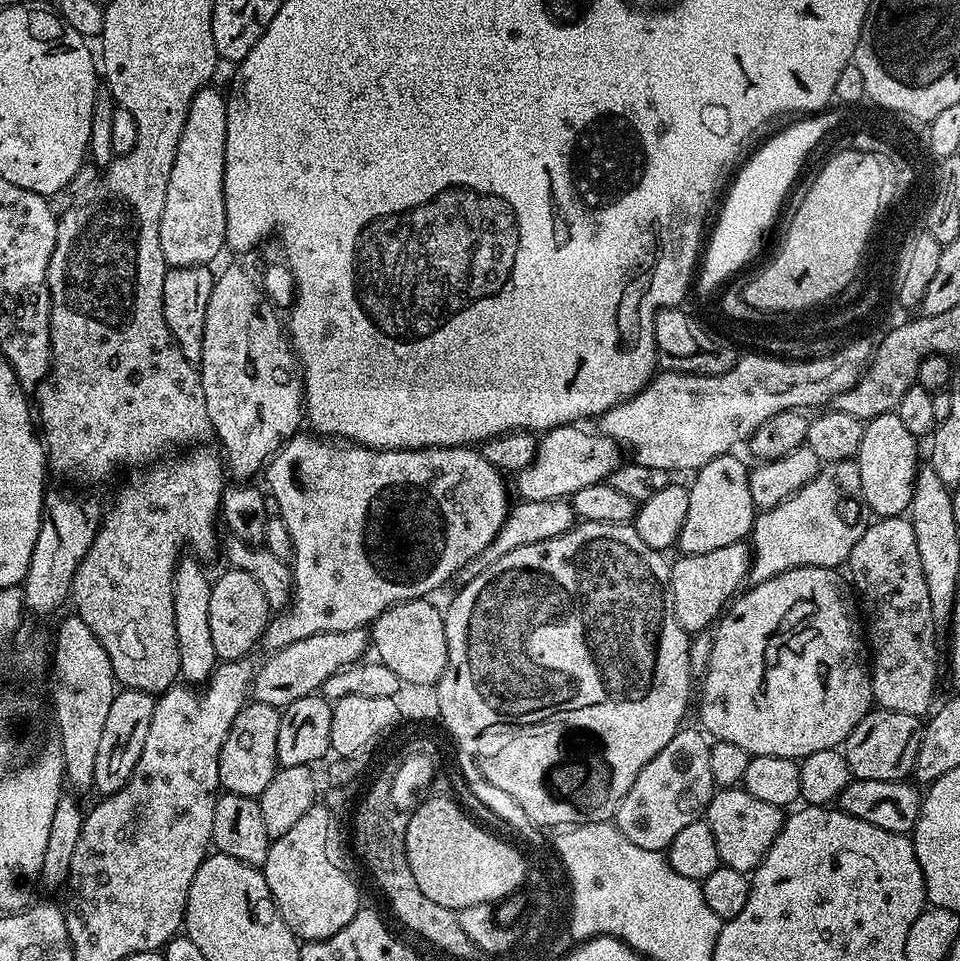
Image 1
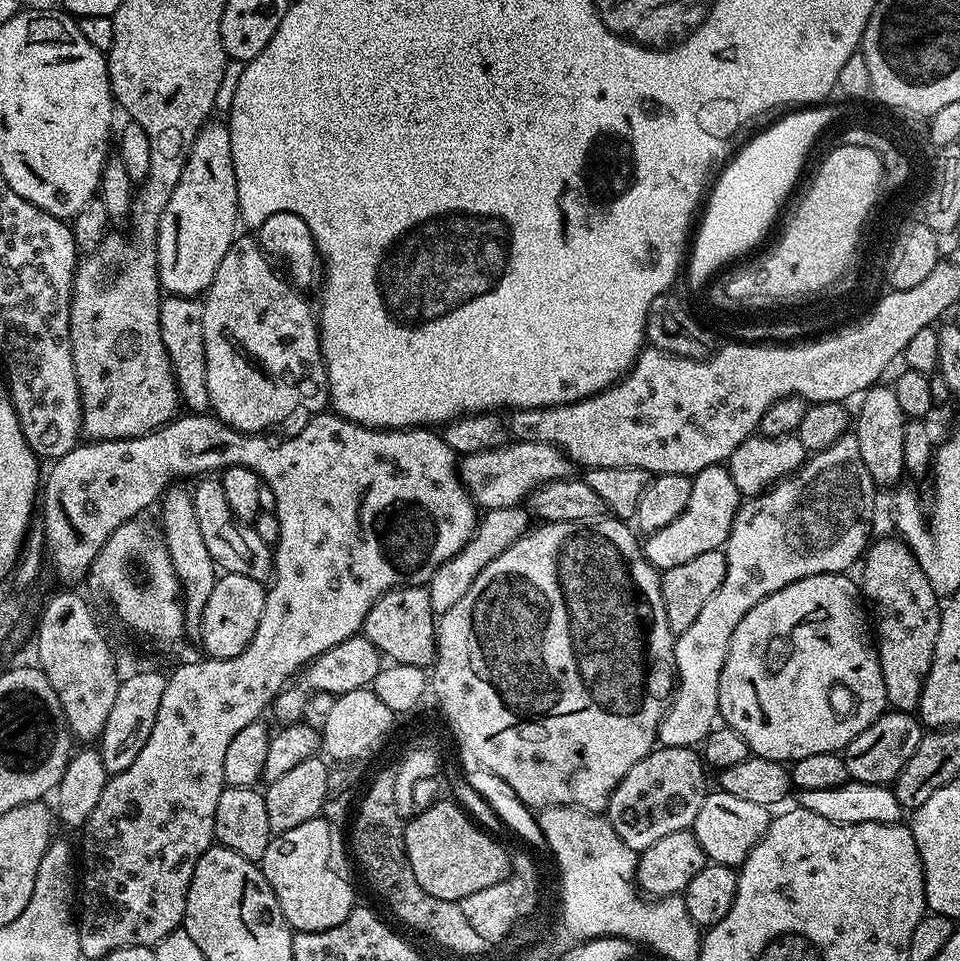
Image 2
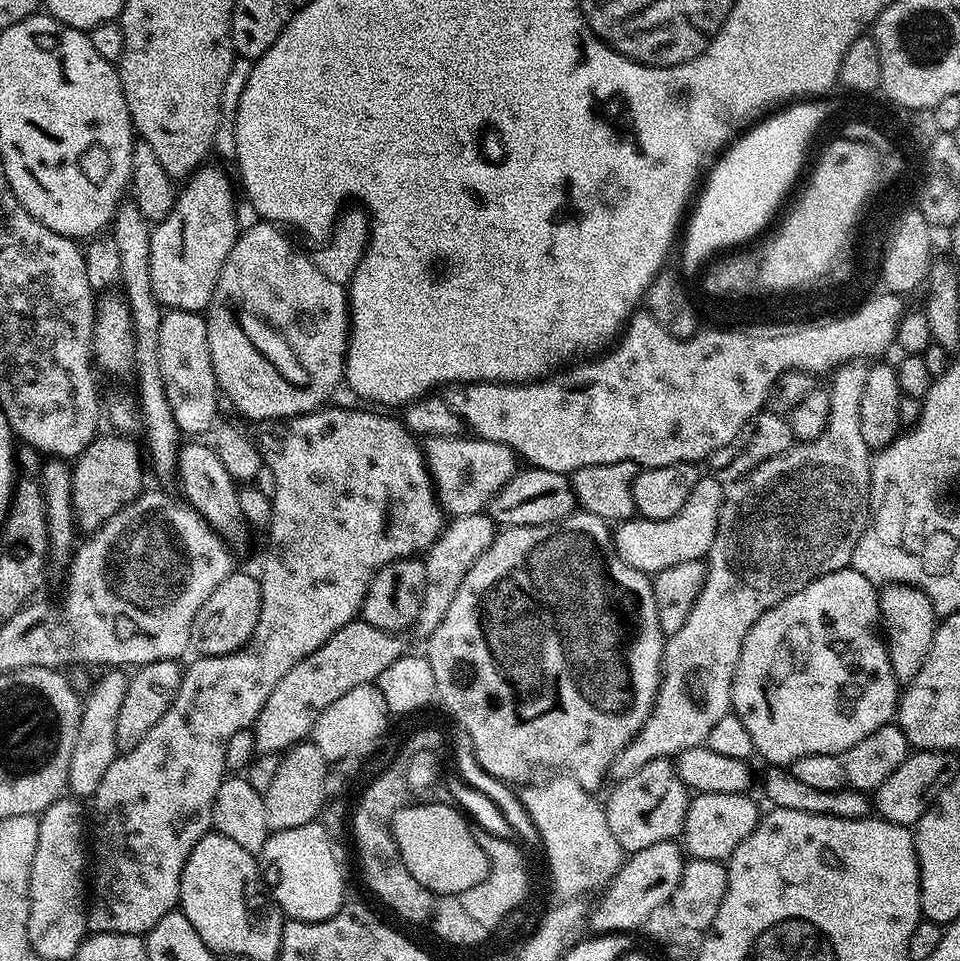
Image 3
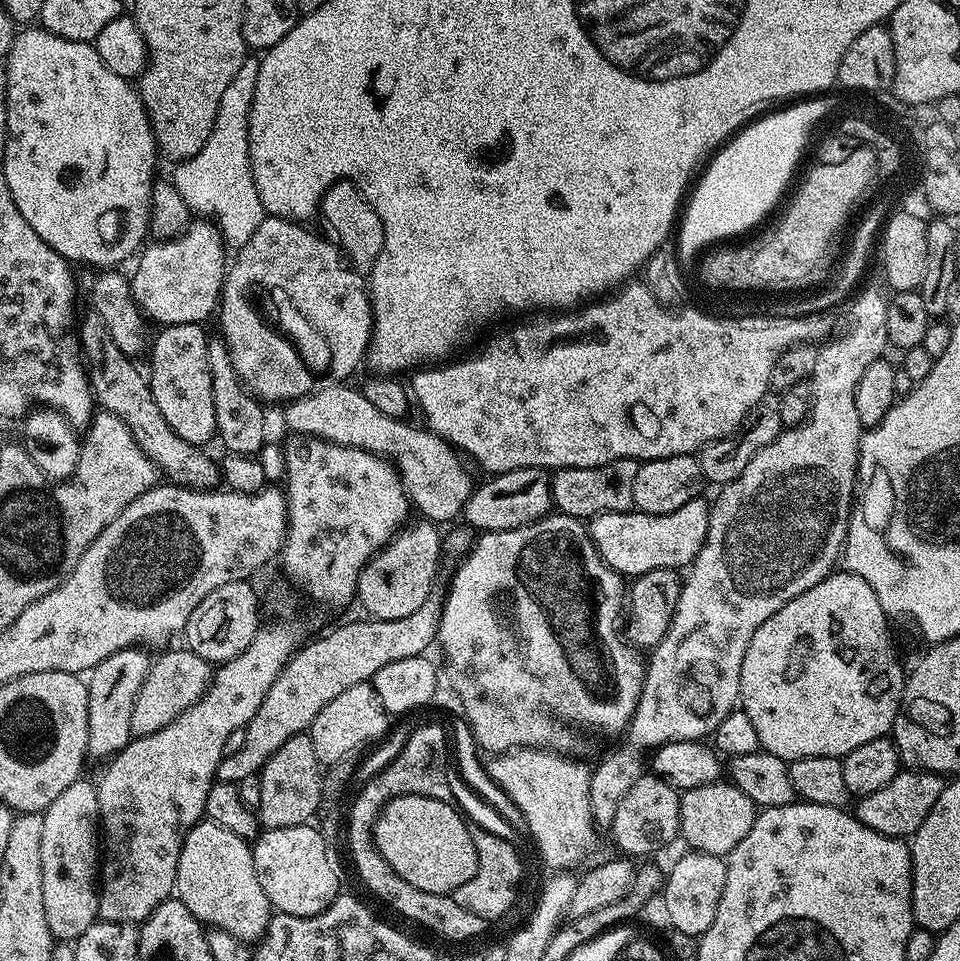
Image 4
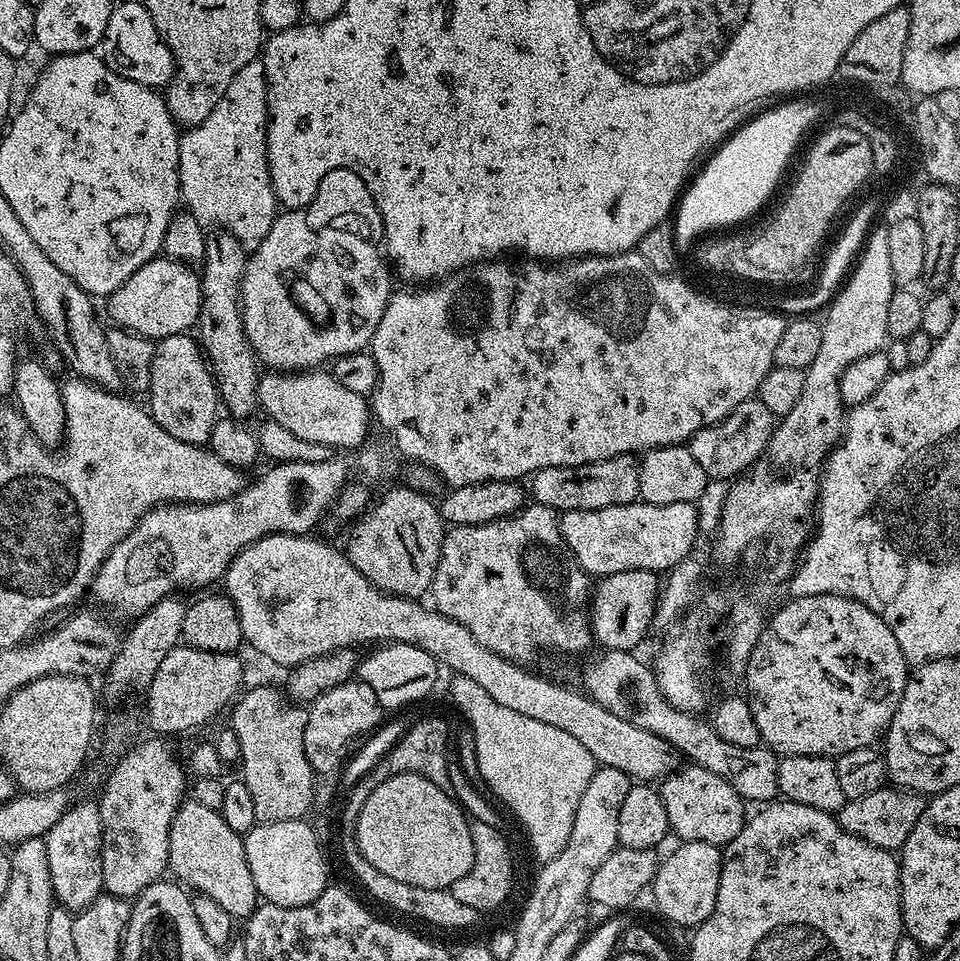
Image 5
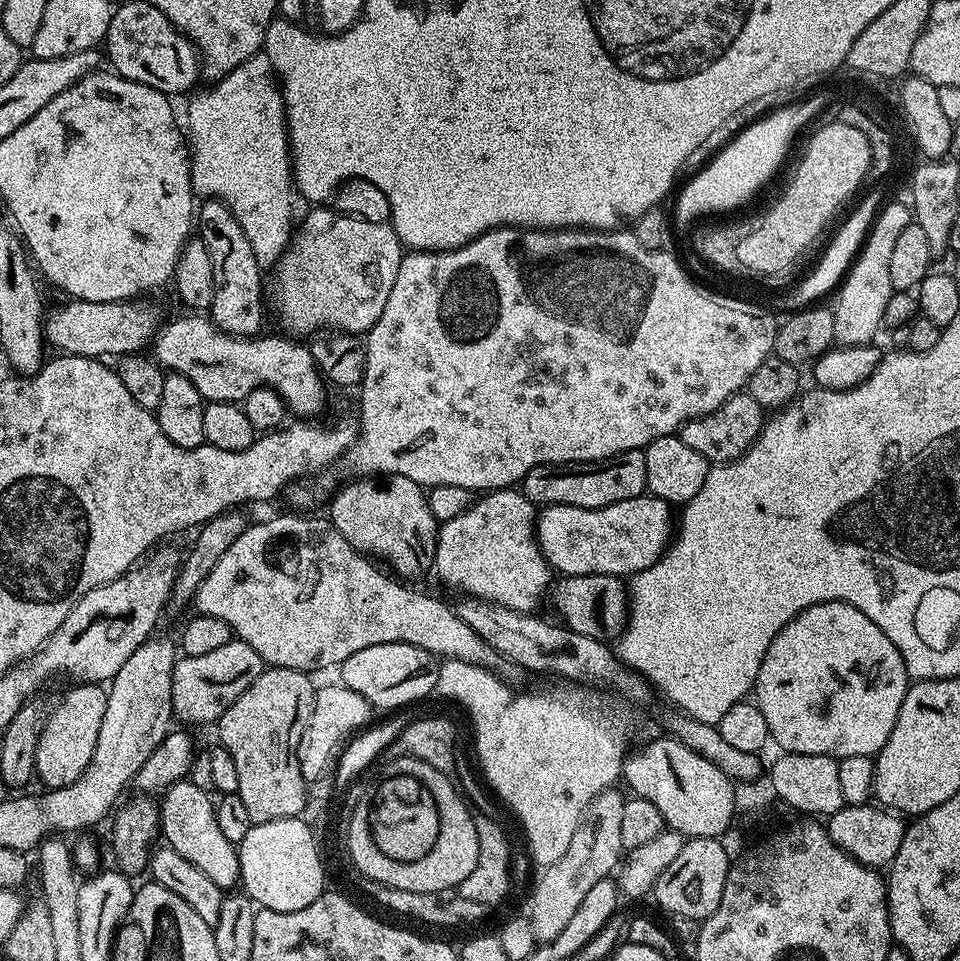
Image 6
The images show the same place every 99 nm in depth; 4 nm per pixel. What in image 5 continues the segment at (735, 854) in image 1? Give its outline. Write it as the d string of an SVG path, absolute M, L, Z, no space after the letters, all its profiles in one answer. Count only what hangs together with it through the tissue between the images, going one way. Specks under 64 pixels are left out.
M689 763L664 777L658 791L666 806L668 827L680 835L681 841L710 842L717 846L727 846L744 829L746 819L745 801L730 786L730 782L710 774L701 764Z

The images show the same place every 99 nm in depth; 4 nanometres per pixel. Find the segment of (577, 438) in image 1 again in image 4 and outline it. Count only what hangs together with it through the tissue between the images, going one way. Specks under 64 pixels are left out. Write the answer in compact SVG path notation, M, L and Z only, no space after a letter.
M328 382L299 396L297 400L287 401L283 408L289 433L354 446L391 460L400 474L409 505L415 511L417 508L421 517L433 522L452 520L455 516L457 519L463 513L464 503L474 487L474 479L468 473L469 465L462 459L461 453L438 434L429 432L427 427L415 428L407 424L407 419L382 414L382 410L366 402L359 387L348 386L344 382Z

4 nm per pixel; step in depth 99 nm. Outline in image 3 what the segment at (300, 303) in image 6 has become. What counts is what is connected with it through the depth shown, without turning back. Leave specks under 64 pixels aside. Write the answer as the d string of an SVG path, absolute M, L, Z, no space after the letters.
M258 222L254 226L243 229L243 231L237 235L234 246L230 250L230 254L226 254L226 262L222 266L222 274L218 278L218 286L214 290L212 300L210 303L208 303L208 307L206 309L206 319L208 321L208 341L210 342L210 362L214 366L214 378L216 379L216 387L222 393L223 399L227 401L227 403L229 400L229 402L232 403L233 406L236 407L237 410L240 411L246 419L264 420L260 422L272 422L277 418L287 418L289 416L303 416L305 412L315 412L317 408L325 407L325 405L331 401L328 399L330 399L331 396L335 394L336 387L338 387L339 384L342 384L342 381L344 380L344 355L348 352L348 330L350 327L350 317L348 315L348 293L346 291L345 285L334 282L333 279L326 278L326 276L318 270L318 267L315 266L313 257L309 255L308 252L307 254L304 253L303 250L300 249L299 246L296 245L295 242L292 241L291 238L288 237L287 234L283 231L287 232L283 227L277 226L275 223Z

